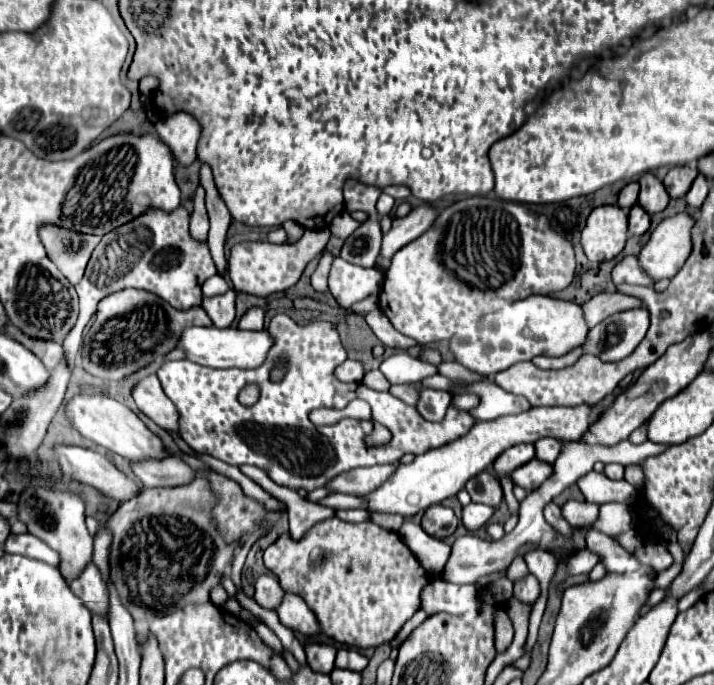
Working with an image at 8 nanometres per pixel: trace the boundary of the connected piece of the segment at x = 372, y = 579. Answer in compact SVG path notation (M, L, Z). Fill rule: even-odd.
M329 517L305 531L299 541L291 539L289 533L283 533L265 549L263 559L265 567L277 575L287 593L295 593L305 599L309 609L323 625L323 633L327 637L363 649L389 643L401 625L419 609L421 589L427 585L425 569L419 565L411 549L401 541L401 537L395 531L387 531L375 523L347 523L337 517Z

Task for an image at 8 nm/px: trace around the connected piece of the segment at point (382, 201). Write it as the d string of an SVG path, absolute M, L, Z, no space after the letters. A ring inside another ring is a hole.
M382 193L376 203L376 209L379 215L388 215L389 212L391 212L391 210L393 209L394 204L395 200L393 197L388 194Z

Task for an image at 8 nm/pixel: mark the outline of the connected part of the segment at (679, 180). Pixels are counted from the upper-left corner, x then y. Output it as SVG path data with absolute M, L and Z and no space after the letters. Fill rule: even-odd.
M681 165L681 167L671 167L671 171L665 175L663 185L667 189L667 193L677 199L677 197L685 197L687 191L691 189L693 179L697 177L697 167L689 167L689 165Z

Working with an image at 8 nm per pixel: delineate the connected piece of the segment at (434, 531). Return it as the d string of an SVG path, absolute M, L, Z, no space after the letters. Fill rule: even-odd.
M431 505L421 519L423 531L435 539L445 539L445 537L453 535L453 531L457 529L457 523L459 521L457 521L455 513L443 505Z

